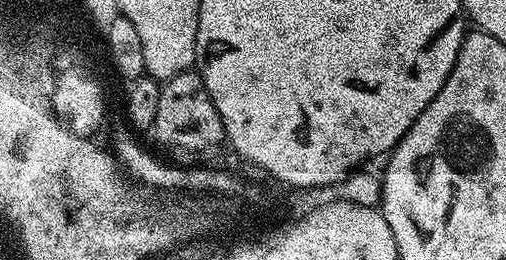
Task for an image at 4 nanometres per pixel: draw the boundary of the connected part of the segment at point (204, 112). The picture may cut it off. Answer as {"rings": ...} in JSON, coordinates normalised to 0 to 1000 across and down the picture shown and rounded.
{"rings":[[[372,269],[360,277],[358,285],[350,285],[342,300],[334,300],[314,342],[314,388],[310,392],[310,454],[306,458],[306,473],[302,481],[302,512],[306,508],[306,523],[316,538],[318,550],[324,554],[326,565],[332,569],[334,581],[340,585],[346,600],[364,600],[364,619],[370,623],[409,623],[417,596],[423,592],[425,581],[431,577],[433,565],[443,565],[445,554],[445,512],[441,504],[441,458],[437,454],[437,438],[429,438],[429,408],[421,392],[421,377],[413,377],[413,362],[409,358],[409,335],[405,331],[405,315],[401,312],[399,292],[393,288],[391,273]]]}

